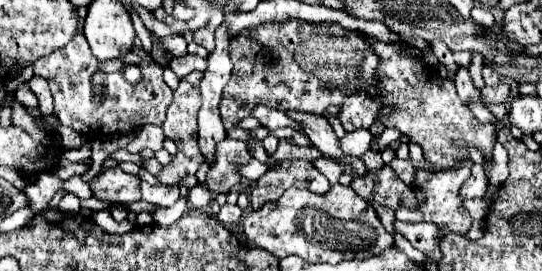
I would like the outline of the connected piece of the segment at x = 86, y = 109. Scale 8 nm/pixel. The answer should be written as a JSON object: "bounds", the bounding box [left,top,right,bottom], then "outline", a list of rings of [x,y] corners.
{"bounds":[35,34,173,138],"outline":[[[77,34],[67,46],[53,54],[39,58],[35,62],[35,74],[49,82],[55,100],[55,114],[61,124],[91,138],[129,134],[143,124],[161,126],[173,100],[171,88],[163,82],[163,72],[145,74],[137,84],[131,84],[123,76],[121,62],[97,62],[97,58],[89,54],[83,34]]]}

